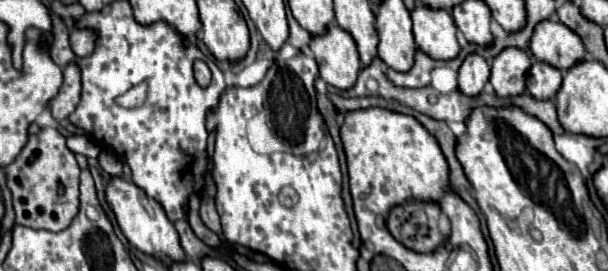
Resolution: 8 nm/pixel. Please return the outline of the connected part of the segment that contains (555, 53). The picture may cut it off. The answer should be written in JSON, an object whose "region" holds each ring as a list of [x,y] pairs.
{"region":[[[553,18],[535,24],[529,50],[537,60],[553,64],[559,70],[567,70],[585,58],[581,38],[571,28],[563,26],[563,22]]]}

